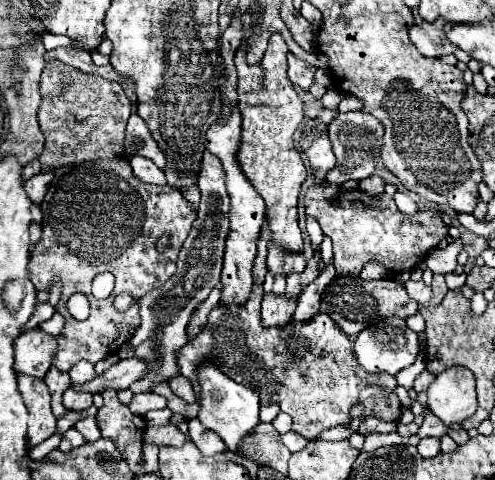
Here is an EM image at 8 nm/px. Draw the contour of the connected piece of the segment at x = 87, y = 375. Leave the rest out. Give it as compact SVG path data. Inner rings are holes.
M81 360L81 362L77 362L77 364L69 370L69 376L71 376L71 382L73 382L73 384L85 384L85 382L93 380L93 378L97 376L97 372L95 372L95 368L93 368L91 362Z

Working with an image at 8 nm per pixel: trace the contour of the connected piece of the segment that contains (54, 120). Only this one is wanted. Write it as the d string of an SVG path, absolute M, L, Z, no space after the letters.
M51 60L43 68L39 90L39 126L45 134L45 148L39 156L43 170L123 156L125 126L133 106L117 82L81 72L59 60Z

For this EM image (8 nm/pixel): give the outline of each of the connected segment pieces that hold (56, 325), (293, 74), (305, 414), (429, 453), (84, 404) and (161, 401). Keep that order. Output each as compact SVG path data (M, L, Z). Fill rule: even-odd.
M55 312L55 314L49 320L43 322L39 328L48 334L57 336L61 333L61 330L64 327L64 323L64 318L59 313Z
M289 54L289 80L303 88L303 90L309 90L309 86L313 84L313 76L315 76L315 66L307 64L305 60L297 58L295 54Z
M257 282L257 284L253 284L253 290L245 304L217 304L211 310L207 324L201 328L201 332L193 340L189 340L189 344L185 344L181 348L181 352L177 352L179 372L189 378L197 399L200 397L196 376L197 368L209 360L235 382L257 390L257 394L261 398L261 406L279 404L283 408L283 412L293 416L293 432L305 436L307 440L315 440L315 438L319 438L321 432L329 430L331 426L351 422L349 412L355 404L361 402L359 394L363 388L379 386L383 390L383 394L395 392L397 380L393 376L389 376L387 372L371 374L371 372L365 372L365 368L361 368L357 364L357 356L353 352L353 342L327 314L319 312L307 322L289 322L285 328L265 328L261 324L261 314L259 314L261 300L263 300L263 284Z
M423 438L423 440L419 442L417 450L419 450L419 454L421 454L423 458L433 458L433 456L437 456L437 454L441 452L441 448L439 448L439 438Z
M69 386L63 394L63 404L67 410L85 410L93 404L93 396L89 396L89 392L81 392Z
M135 394L129 410L133 410L137 416L145 416L149 410L161 410L167 408L167 400L157 394Z

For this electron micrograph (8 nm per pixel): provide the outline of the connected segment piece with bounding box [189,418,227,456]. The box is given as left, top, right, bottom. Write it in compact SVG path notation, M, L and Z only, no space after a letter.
M193 418L189 420L189 438L195 442L195 446L205 454L205 456L215 456L219 452L225 452L225 442L213 432L213 430L207 430L199 418Z

